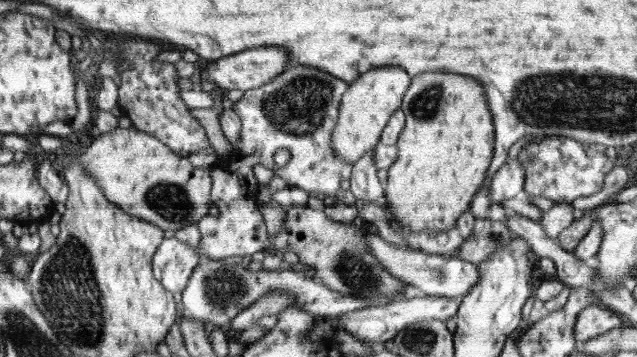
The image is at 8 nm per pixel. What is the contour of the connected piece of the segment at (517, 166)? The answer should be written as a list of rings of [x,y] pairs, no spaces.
[[[516,159],[507,160],[502,167],[494,173],[490,185],[490,199],[496,205],[502,206],[502,201],[512,199],[523,191],[525,185],[524,165]]]

